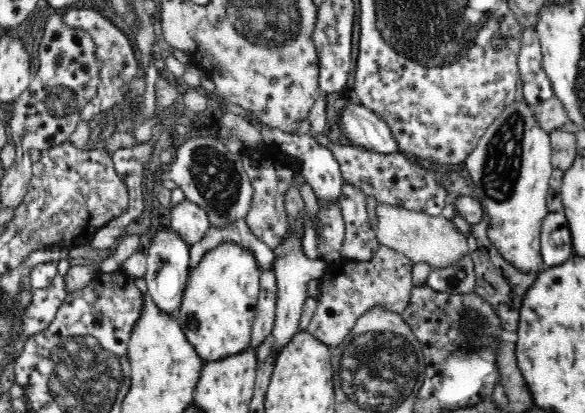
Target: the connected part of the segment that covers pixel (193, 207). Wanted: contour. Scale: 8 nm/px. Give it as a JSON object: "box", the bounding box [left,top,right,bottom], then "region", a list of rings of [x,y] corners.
{"box":[166,198,209,244],"region":[[[184,198],[166,213],[166,222],[189,244],[197,243],[207,231],[209,214],[195,202]]]}

